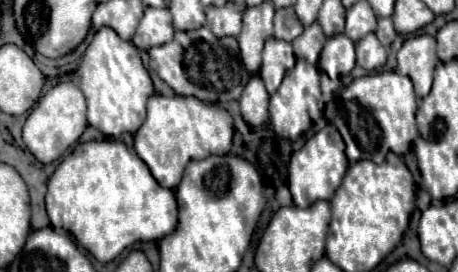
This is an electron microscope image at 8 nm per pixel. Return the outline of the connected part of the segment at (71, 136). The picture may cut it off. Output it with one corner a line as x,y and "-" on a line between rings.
60,82
52,86
46,96
42,96
36,106
32,108
30,116
26,118
22,138
26,148
34,154
34,158
42,164
50,164
56,158
60,158
86,130
86,100
80,88
72,82

